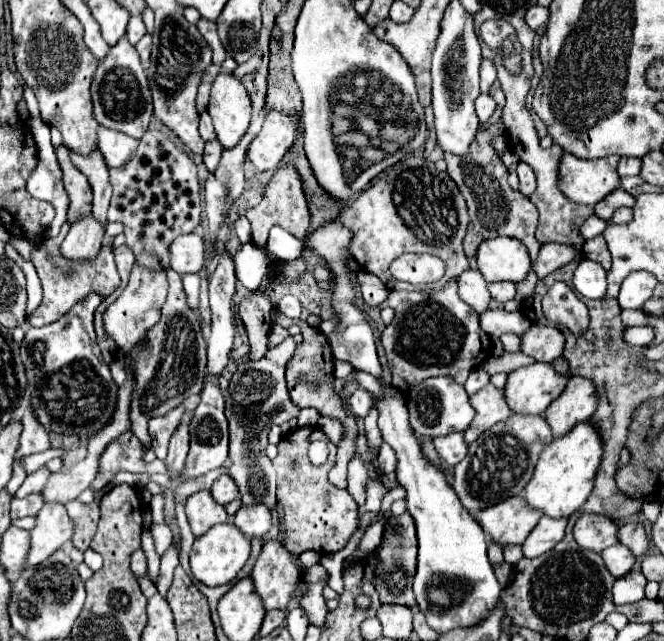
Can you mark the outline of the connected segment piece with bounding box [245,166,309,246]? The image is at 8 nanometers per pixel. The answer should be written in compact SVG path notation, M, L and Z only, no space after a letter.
M293 166L279 168L275 172L275 176L271 178L271 182L267 184L263 202L259 202L255 208L249 208L245 212L245 216L251 222L251 234L253 234L253 242L257 246L265 246L265 240L267 240L271 226L281 226L287 232L295 234L297 238L305 238L309 232L309 210L307 210L303 186L301 186L301 180L299 180L295 168Z

